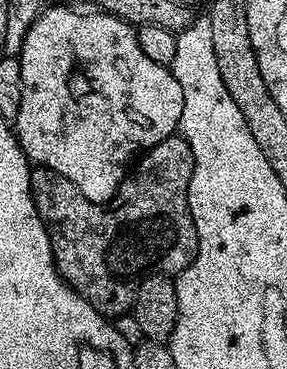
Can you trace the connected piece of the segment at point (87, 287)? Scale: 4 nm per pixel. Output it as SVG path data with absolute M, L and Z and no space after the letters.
M179 134L167 136L165 140L158 142L153 148L147 149L147 151L139 157L135 168L131 174L125 175L116 195L113 196L107 204L90 202L81 194L78 186L74 186L74 182L62 178L62 174L58 174L54 170L39 166L32 168L32 197L36 203L38 214L42 218L42 222L48 231L48 237L52 243L54 262L56 263L56 269L60 271L60 277L63 278L79 296L86 298L86 302L90 302L90 306L94 306L94 310L98 310L103 316L109 318L115 318L124 313L131 313L132 301L136 295L136 285L140 283L145 274L163 274L172 278L183 268L188 268L192 259L196 257L196 227L194 226L194 218L190 214L190 206L188 205L188 183L194 174L194 154L190 150L190 146L184 141L183 136Z

